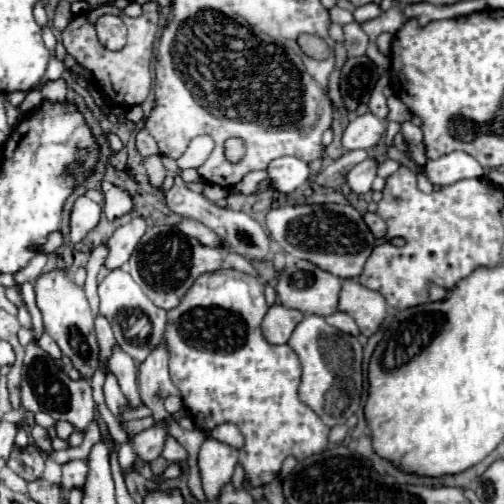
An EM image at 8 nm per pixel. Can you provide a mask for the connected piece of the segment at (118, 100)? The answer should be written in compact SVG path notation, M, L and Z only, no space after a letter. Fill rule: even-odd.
M156 2L142 4L142 16L138 16L138 18L128 18L122 14L122 10L114 8L112 4L104 4L94 10L76 14L70 20L68 28L62 32L66 52L76 60L76 64L80 64L84 70L88 70L94 76L94 80L100 84L100 88L108 100L108 106L136 106L148 98L150 86L152 86L150 60L152 60L152 44L154 44L154 38L158 32L158 16L160 14L158 14ZM104 14L120 16L124 20L124 24L128 26L128 44L118 52L106 50L96 40L94 22Z

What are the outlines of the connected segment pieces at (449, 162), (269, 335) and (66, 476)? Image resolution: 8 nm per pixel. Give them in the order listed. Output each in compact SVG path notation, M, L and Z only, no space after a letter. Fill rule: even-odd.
M450 152L442 158L428 160L426 166L428 180L438 186L448 186L464 178L482 178L484 168L482 164L464 152Z
M274 304L268 308L268 314L262 320L262 334L270 344L286 344L302 318L302 312Z
M70 460L62 464L62 486L66 490L82 488L86 474L88 474L88 466L84 460Z

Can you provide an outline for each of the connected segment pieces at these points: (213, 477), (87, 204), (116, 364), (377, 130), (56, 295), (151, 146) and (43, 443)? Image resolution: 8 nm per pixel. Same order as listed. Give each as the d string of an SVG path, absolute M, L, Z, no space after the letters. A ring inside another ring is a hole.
M206 438L198 454L198 468L200 468L202 488L208 500L220 498L222 488L230 482L236 464L238 464L238 450L214 438Z
M80 196L72 208L68 240L80 242L100 222L100 216L102 216L102 206L92 202L88 196Z
M118 344L112 348L112 356L108 360L108 368L116 376L116 380L118 380L120 388L122 388L124 396L128 398L130 406L136 408L140 404L138 386L136 386L136 364Z
M366 112L362 116L354 116L354 120L350 120L348 128L344 130L342 136L342 146L344 150L370 150L378 144L378 140L384 136L386 132L386 122L376 118L374 114Z
M54 270L54 272L42 274L36 278L34 292L36 292L36 304L44 318L46 332L56 340L62 354L66 354L72 360L72 364L80 372L80 376L84 380L90 380L94 376L94 372L98 370L100 348L98 348L96 334L94 334L94 316L92 316L86 296L84 296L84 290L78 288L64 270Z
M138 130L136 132L136 148L142 156L150 156L150 154L158 154L158 146L156 140L146 132L146 130Z
M34 426L32 428L32 438L34 438L34 444L44 450L44 452L52 452L52 446L50 446L50 438L48 438L48 432L42 428L42 426Z

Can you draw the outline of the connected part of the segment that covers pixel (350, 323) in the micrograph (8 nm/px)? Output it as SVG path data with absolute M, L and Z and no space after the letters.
M336 312L336 314L328 316L328 318L326 318L326 322L328 322L330 326L338 328L340 332L346 332L346 334L352 334L352 336L358 336L358 334L360 334L360 330L358 330L356 322L354 322L348 314L344 314L344 312Z

